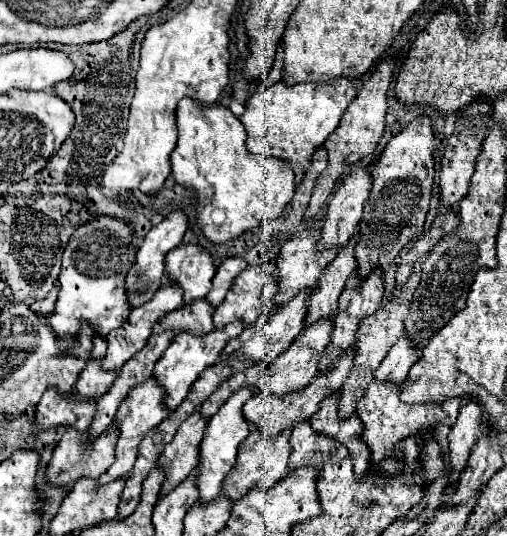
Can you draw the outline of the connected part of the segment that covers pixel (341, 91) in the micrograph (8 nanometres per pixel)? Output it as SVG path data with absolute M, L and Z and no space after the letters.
M282 80L266 87L259 82L254 96L246 102L246 110L240 122L246 128L246 148L252 154L264 158L284 160L296 174L306 174L316 148L338 128L340 118L348 104L356 98L356 86L350 80L330 80L328 86L298 84L286 86Z

